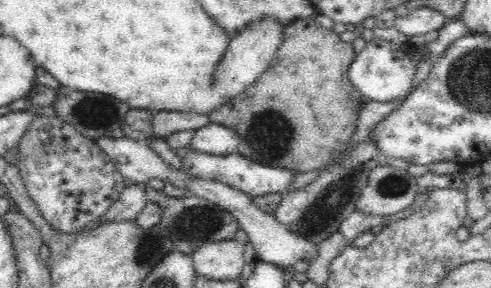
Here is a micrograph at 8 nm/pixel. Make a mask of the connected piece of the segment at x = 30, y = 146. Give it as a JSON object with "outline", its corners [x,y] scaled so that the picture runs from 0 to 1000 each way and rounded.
{"outline":[[[79,403],[65,417],[35,510],[39,524],[35,573],[59,681],[71,698],[100,788],[112,795],[116,809],[157,809],[198,771],[226,712],[242,694],[259,646],[259,622],[234,583],[210,517],[118,406]]]}

